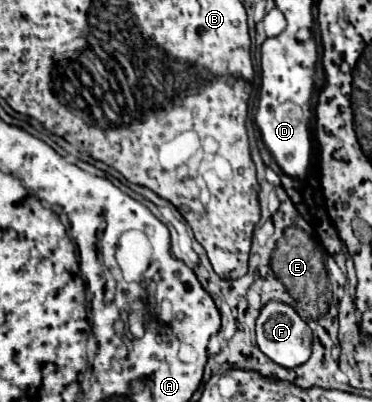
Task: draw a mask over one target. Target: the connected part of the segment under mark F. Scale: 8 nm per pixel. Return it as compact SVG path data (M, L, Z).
M268 302L258 320L256 320L256 340L258 348L278 366L296 368L310 358L312 348L312 330L310 326L296 314L296 310L284 302Z

